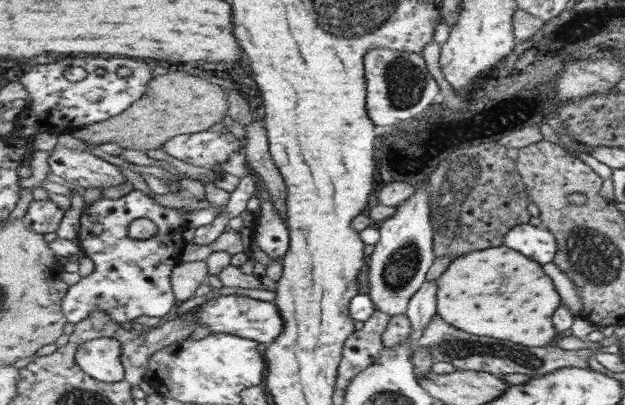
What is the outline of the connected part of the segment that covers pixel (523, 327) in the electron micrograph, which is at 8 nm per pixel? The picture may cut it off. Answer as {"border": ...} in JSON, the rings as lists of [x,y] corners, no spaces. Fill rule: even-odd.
{"border":[[[493,247],[483,251],[473,251],[465,257],[459,257],[450,262],[447,269],[436,280],[439,287],[438,315],[455,327],[485,337],[497,337],[515,341],[527,347],[547,347],[554,345],[553,339],[558,339],[557,329],[553,323],[553,315],[561,305],[559,291],[555,289],[553,279],[543,271],[543,265],[517,253],[509,247]]]}

